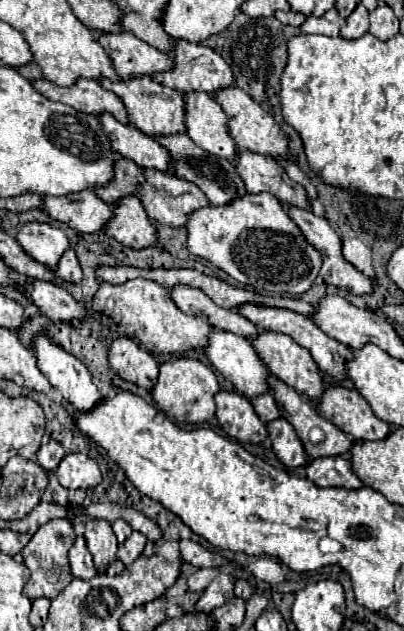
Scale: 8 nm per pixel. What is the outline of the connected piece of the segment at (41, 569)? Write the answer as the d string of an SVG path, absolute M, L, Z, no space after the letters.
M49 520L47 524L43 524L31 538L31 542L21 550L23 554L23 560L25 560L25 566L29 568L31 572L31 578L29 582L25 584L23 592L27 598L35 600L35 598L41 598L41 596L47 596L47 598L55 598L63 592L63 588L73 580L73 574L69 570L69 560L67 560L67 552L69 548L73 546L77 534L75 534L75 528L69 520Z

